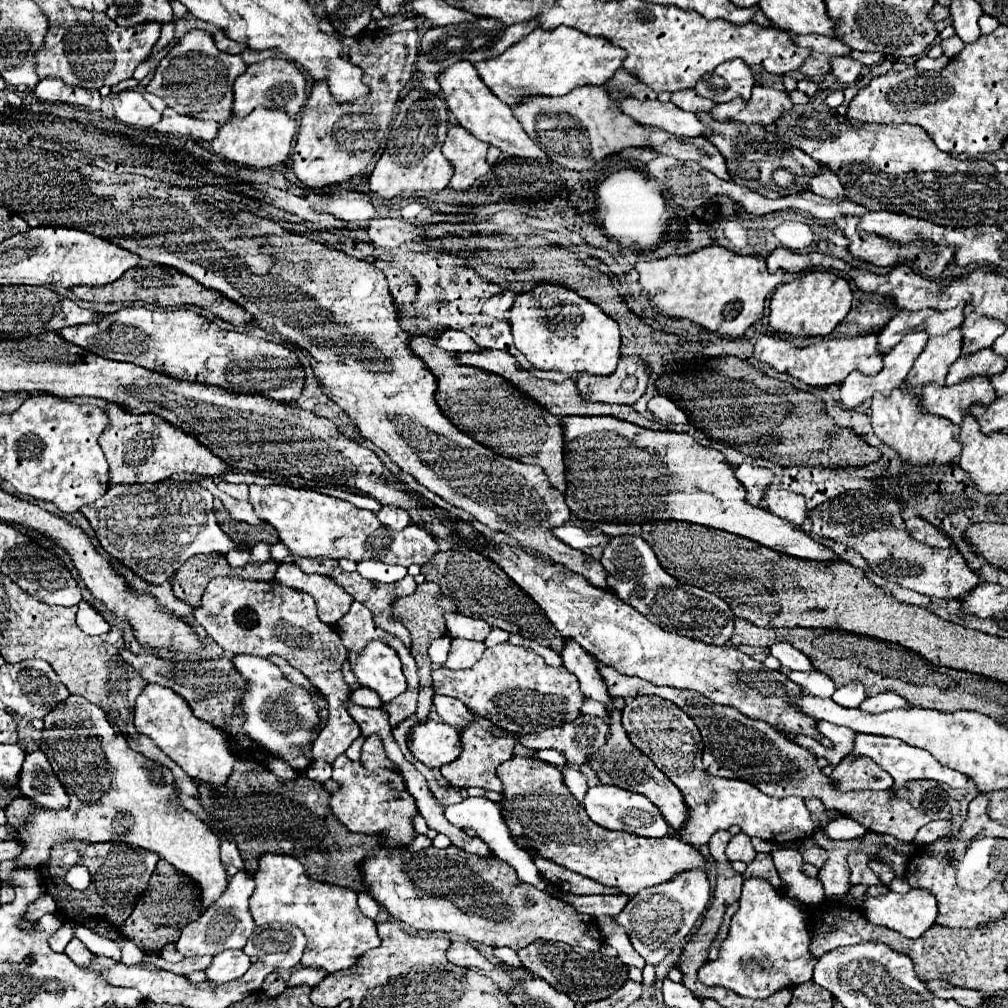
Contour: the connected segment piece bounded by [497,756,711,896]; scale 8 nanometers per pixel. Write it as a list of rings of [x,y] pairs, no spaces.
[[[513,756],[499,764],[497,772],[505,784],[503,796],[507,802],[503,802],[503,816],[511,828],[511,836],[527,836],[541,856],[587,878],[599,880],[599,884],[615,886],[623,894],[633,896],[641,888],[669,882],[683,872],[711,870],[711,864],[695,846],[677,838],[643,838],[597,826],[571,792],[567,792],[563,776],[553,764],[527,756]]]

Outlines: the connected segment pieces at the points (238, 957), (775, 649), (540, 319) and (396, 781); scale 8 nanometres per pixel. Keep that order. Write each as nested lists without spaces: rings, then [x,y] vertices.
[[[227,950],[213,958],[211,966],[205,970],[209,980],[229,982],[241,978],[251,966],[251,958],[243,950]]]
[[[777,642],[769,648],[769,654],[775,656],[783,666],[791,668],[791,670],[803,670],[803,672],[811,672],[813,664],[811,660],[797,648],[793,648],[789,642]]]
[[[545,282],[529,292],[517,294],[515,304],[509,310],[509,324],[517,350],[521,350],[535,368],[589,372],[599,376],[607,376],[617,368],[621,356],[619,324],[597,304],[567,286]]]
[[[345,754],[339,756],[331,766],[333,780],[341,784],[339,792],[331,794],[331,810],[349,832],[383,836],[385,846],[409,846],[415,840],[417,830],[413,826],[413,818],[419,810],[397,770],[379,768],[369,772],[361,766],[361,762],[351,762]]]

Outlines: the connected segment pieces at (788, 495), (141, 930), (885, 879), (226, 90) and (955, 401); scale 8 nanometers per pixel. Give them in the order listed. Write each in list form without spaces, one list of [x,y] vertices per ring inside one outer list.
[[[769,488],[763,498],[765,498],[767,510],[775,512],[783,520],[789,520],[797,526],[801,526],[803,522],[809,520],[809,512],[807,512],[807,506],[805,506],[805,496],[801,496],[797,492]]]
[[[159,860],[147,890],[143,892],[133,914],[119,928],[119,932],[131,938],[145,954],[159,954],[167,942],[175,942],[179,938],[179,932],[199,916],[201,916],[201,888],[183,872],[179,872],[173,864]]]
[[[871,860],[871,862],[869,862],[869,868],[871,868],[871,870],[877,874],[877,878],[879,878],[883,884],[887,884],[887,886],[889,886],[891,880],[895,878],[895,874],[891,872],[891,868],[887,868],[887,864],[879,864],[877,860]]]
[[[189,30],[159,62],[153,80],[145,90],[161,96],[165,104],[179,114],[195,116],[199,120],[227,122],[233,116],[233,82],[245,68],[243,58],[221,52],[207,30]]]
[[[971,376],[953,386],[927,384],[921,388],[921,408],[953,420],[955,424],[961,424],[963,412],[971,404],[989,404],[995,398],[995,388],[991,388],[991,380],[987,376]]]

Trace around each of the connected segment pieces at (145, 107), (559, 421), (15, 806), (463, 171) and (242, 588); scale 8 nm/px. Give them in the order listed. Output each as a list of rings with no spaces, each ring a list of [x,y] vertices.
[[[125,90],[113,94],[113,110],[117,120],[137,130],[153,128],[161,120],[161,114],[153,110],[153,106],[143,98],[139,90]]]
[[[415,336],[415,340],[411,340],[411,348],[415,348],[415,352],[423,356],[427,368],[435,372],[439,382],[439,408],[457,428],[461,428],[465,434],[471,434],[479,444],[499,452],[501,456],[541,466],[551,486],[559,492],[565,492],[563,416],[545,412],[541,404],[535,404],[535,400],[517,390],[499,374],[457,364],[457,354],[439,348],[437,338]]]
[[[15,798],[15,800],[9,804],[9,808],[5,810],[5,814],[7,814],[7,818],[9,818],[11,824],[19,824],[19,822],[23,822],[25,816],[27,816],[31,810],[35,810],[35,808],[37,808],[37,806],[35,806],[29,798]]]
[[[457,124],[449,128],[443,142],[443,154],[455,168],[455,174],[449,182],[451,188],[467,190],[489,170],[489,164],[485,160],[487,148],[489,144],[471,136],[463,126]]]
[[[213,578],[207,584],[205,594],[201,598],[201,606],[195,608],[193,616],[221,648],[233,654],[253,654],[253,656],[277,654],[307,678],[343,678],[341,666],[343,662],[347,662],[349,652],[339,640],[337,632],[317,618],[315,600],[305,592],[295,592],[293,588],[285,588],[281,584],[275,584],[273,580],[257,582],[239,578]]]

